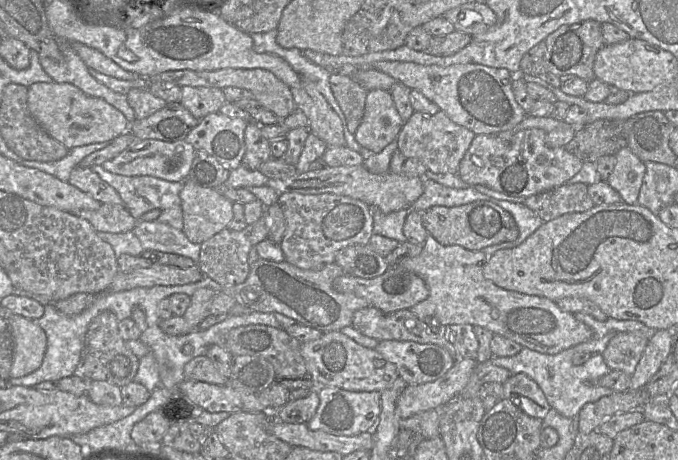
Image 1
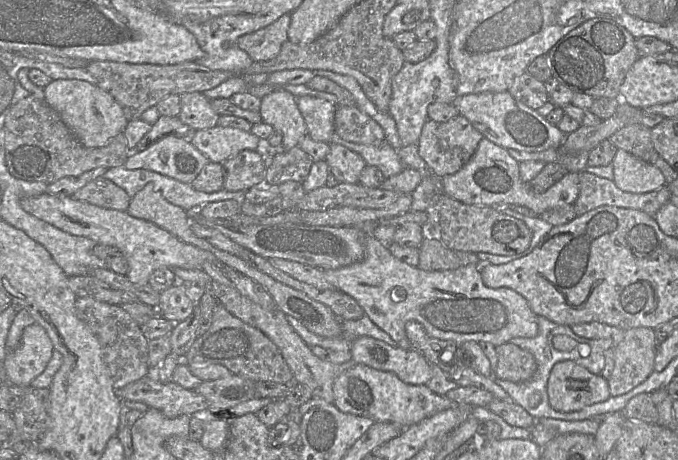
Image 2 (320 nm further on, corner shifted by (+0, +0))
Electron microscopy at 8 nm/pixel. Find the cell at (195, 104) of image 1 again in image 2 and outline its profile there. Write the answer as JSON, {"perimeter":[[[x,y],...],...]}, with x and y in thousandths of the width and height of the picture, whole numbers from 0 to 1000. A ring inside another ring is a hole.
{"perimeter":[[[296,200],[265,207],[267,241],[264,259],[283,283],[301,283],[322,272],[323,252],[313,235],[310,217]]]}

